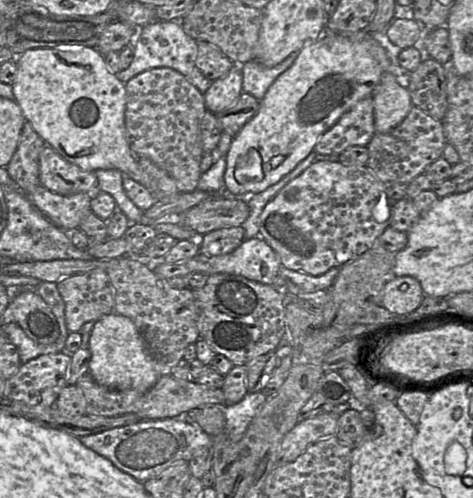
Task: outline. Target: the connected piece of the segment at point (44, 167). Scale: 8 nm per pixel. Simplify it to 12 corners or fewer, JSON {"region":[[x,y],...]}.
{"region":[[49,145],[39,155],[40,185],[60,195],[97,192],[94,171]]}

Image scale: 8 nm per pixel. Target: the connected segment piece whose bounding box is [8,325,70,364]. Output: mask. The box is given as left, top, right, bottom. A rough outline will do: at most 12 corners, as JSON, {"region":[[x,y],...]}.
{"region":[[59,325],[58,339],[40,344],[19,326],[8,333],[24,364],[40,355],[65,349],[69,335],[66,325]]}

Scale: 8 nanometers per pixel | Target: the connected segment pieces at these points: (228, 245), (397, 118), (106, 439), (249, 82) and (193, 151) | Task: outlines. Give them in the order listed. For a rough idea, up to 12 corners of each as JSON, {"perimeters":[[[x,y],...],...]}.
{"perimeters":[[[242,226],[199,236],[199,253],[209,258],[228,254],[244,239]],[[383,72],[373,92],[375,132],[396,128],[412,107],[408,89]],[[188,419],[140,420],[79,437],[145,482],[213,446]],[[294,52],[273,67],[241,64],[242,92],[261,101],[292,66]],[[178,71],[125,83],[126,141],[197,188],[204,94]]]}

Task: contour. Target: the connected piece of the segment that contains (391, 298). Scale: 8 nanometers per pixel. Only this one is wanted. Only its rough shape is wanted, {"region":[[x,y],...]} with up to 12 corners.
{"region":[[392,277],[383,305],[397,315],[415,311],[424,298],[418,280]]}

